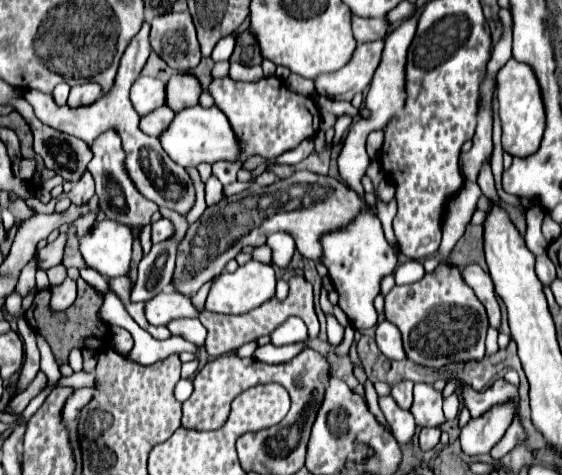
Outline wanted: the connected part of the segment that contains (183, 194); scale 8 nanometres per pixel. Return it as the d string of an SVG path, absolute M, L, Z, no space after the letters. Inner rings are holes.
M144 22L142 30L132 38L132 42L128 44L128 48L120 60L120 68L118 68L114 86L104 96L100 96L94 104L84 106L84 108L68 108L68 104L64 104L64 106L56 104L52 94L44 94L38 90L24 92L24 98L32 104L36 116L44 124L48 124L60 132L66 132L70 136L76 136L76 138L84 140L88 146L92 146L96 136L104 134L106 130L114 130L122 138L122 148L126 152L124 168L126 168L130 180L136 184L138 192L142 196L146 196L148 200L156 202L160 208L170 208L180 214L186 214L194 204L192 180L184 168L180 168L176 162L172 162L168 158L164 148L160 148L158 138L152 138L152 136L140 132L140 114L132 108L132 102L130 102L130 88L132 88L134 80L140 76L140 72L150 56L148 32L150 32L150 24Z

